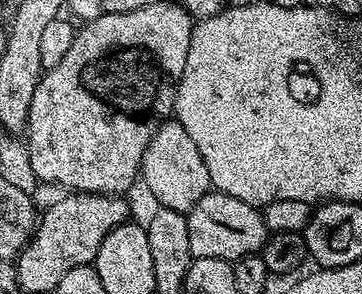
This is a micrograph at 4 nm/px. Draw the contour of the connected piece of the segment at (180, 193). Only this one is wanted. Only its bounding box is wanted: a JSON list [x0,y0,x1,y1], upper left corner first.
[141,119,212,213]

